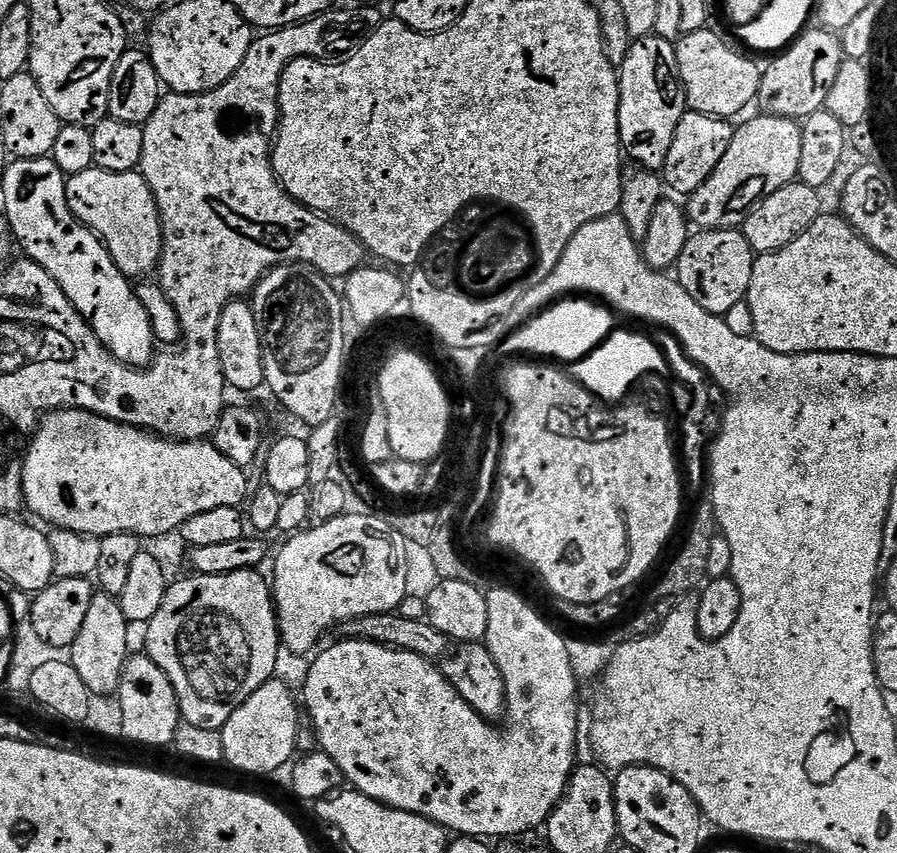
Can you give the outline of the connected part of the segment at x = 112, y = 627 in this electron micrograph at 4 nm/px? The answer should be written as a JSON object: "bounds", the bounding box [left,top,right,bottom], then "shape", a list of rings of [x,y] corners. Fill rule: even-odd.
{"bounds":[70,591,130,697],"shape":[[[97,591],[90,602],[90,610],[82,621],[82,630],[78,630],[78,638],[74,638],[70,649],[70,662],[74,670],[78,670],[82,682],[86,682],[93,697],[119,693],[122,670],[130,655],[128,631],[130,625],[126,614],[122,614],[119,599],[109,596],[107,592]]]}

